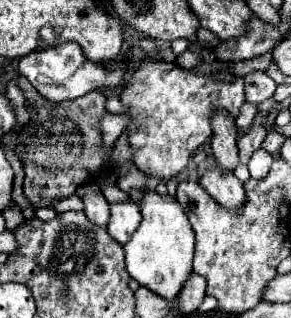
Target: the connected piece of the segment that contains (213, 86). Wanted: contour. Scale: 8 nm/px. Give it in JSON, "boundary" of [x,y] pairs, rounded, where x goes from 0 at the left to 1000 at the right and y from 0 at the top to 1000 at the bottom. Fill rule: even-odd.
{"boundary":[[[519,182],[485,189],[485,208],[471,208],[464,226],[450,226],[443,258],[423,270],[423,296],[416,296],[416,327],[430,333],[423,358],[450,371],[436,390],[436,434],[443,434],[464,516],[485,528],[485,541],[526,560],[581,566],[608,553],[643,522],[649,491],[725,428],[718,377],[732,346],[759,333],[759,340],[780,340],[794,365],[814,365],[835,321],[842,321],[842,296],[835,296],[828,245],[808,245],[801,258],[753,258],[718,239],[684,239],[663,220],[636,220],[608,208],[601,195],[581,201],[581,195],[540,195]]]}

